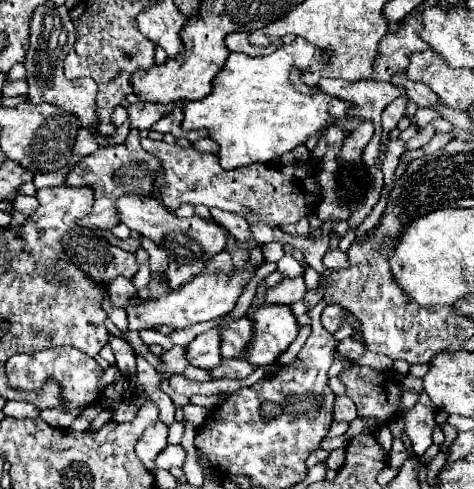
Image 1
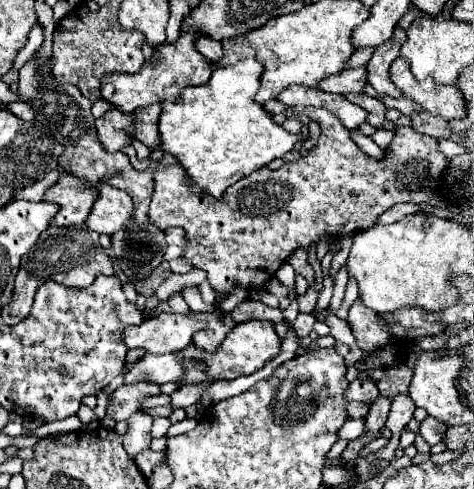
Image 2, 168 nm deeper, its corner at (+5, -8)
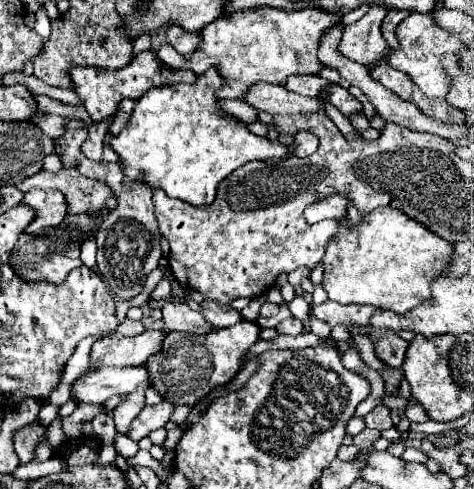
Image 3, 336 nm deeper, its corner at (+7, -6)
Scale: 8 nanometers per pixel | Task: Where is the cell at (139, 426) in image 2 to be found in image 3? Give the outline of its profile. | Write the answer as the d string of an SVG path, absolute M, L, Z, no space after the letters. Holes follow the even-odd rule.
M135 390L133 394L129 394L115 410L113 410L113 418L115 418L115 426L119 434L129 434L131 430L131 422L139 416L139 412L145 408L145 390Z

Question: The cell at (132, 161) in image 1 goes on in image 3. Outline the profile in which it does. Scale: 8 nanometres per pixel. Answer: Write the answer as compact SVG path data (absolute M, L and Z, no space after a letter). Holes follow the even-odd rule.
M29 190L23 198L25 204L35 208L35 220L29 224L27 232L39 232L49 226L63 222L69 206L59 190Z

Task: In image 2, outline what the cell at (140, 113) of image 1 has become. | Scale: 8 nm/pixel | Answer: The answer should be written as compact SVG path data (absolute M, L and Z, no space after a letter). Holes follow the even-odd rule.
M107 110L101 118L95 120L99 142L105 152L119 152L125 144L131 142L131 136L125 132L133 124L133 114L123 114L119 110Z

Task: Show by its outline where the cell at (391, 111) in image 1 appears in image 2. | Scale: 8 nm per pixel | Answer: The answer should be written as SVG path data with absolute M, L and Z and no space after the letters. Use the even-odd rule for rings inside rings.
M347 94L345 96L349 102L361 106L365 112L367 112L367 122L375 128L381 128L381 124L385 122L385 104L379 102L377 98L371 98L371 96L365 96L365 94Z

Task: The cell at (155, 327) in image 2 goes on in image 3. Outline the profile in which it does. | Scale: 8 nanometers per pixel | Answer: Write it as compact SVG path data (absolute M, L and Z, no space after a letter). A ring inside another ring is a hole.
M145 330L139 336L105 336L91 348L93 366L141 366L149 356L161 352L161 344L169 332Z

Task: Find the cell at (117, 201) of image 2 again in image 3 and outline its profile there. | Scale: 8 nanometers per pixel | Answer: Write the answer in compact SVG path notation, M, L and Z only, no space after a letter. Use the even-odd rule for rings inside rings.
M61 168L57 174L51 172L37 172L35 176L23 180L17 184L21 192L27 192L31 188L55 188L65 194L69 202L69 212L75 214L87 214L87 216L99 216L107 210L105 202L113 196L113 190L97 180L85 178L77 174L73 168Z

